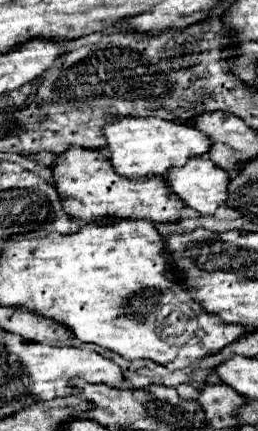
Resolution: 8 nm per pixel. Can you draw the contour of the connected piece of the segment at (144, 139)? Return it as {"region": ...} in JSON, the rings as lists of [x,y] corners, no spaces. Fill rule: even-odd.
{"region":[[[124,117],[116,123],[108,123],[104,127],[108,139],[110,161],[114,163],[114,171],[124,177],[162,177],[168,175],[170,169],[182,167],[188,159],[200,157],[210,151],[212,141],[198,129],[188,123],[164,121],[158,117]]]}

